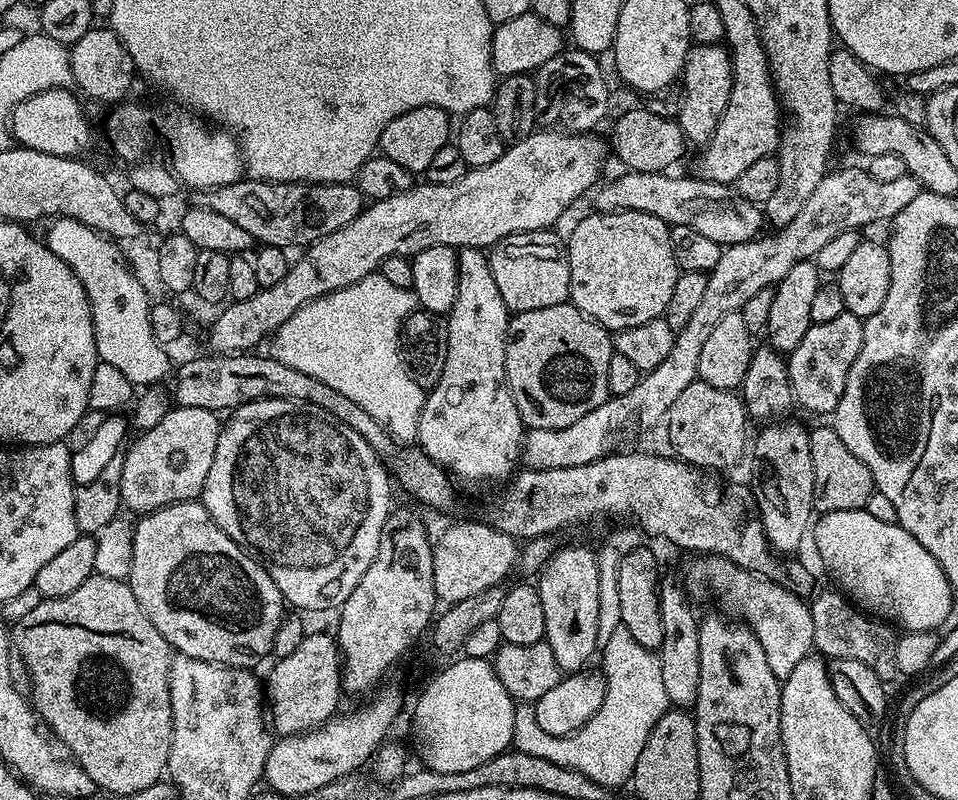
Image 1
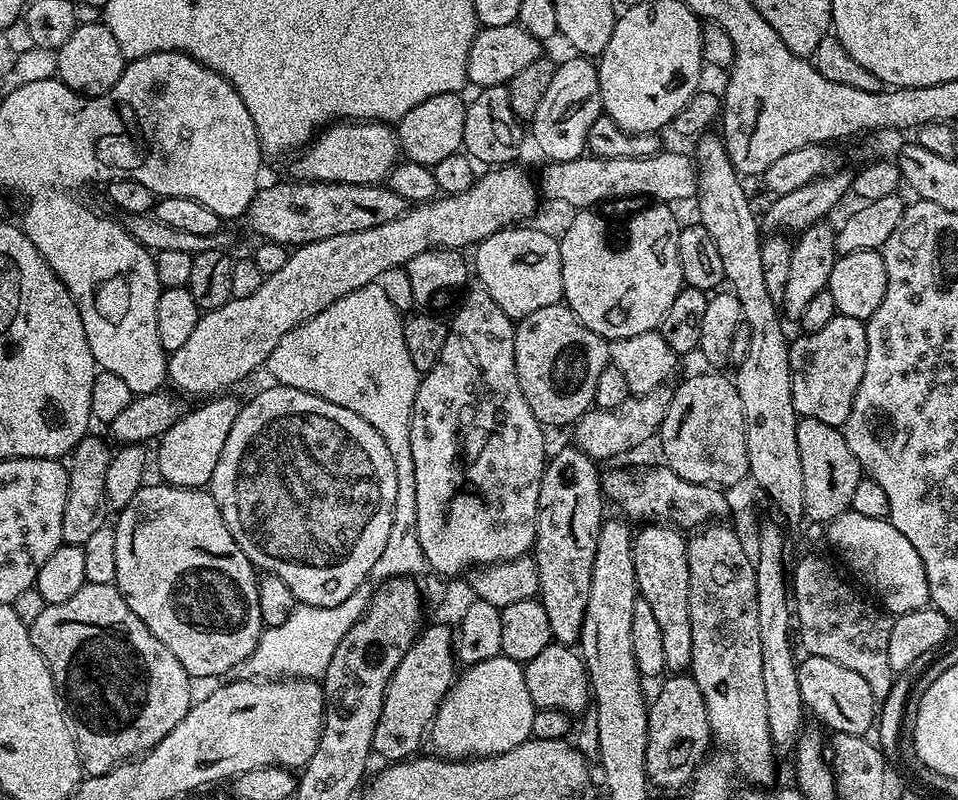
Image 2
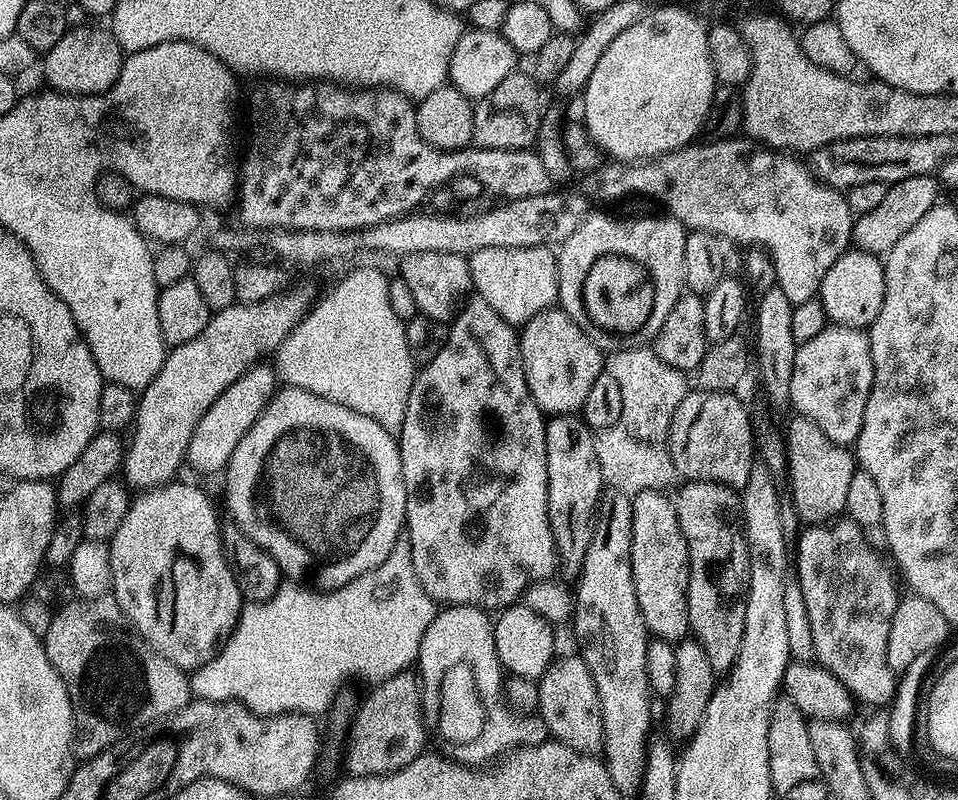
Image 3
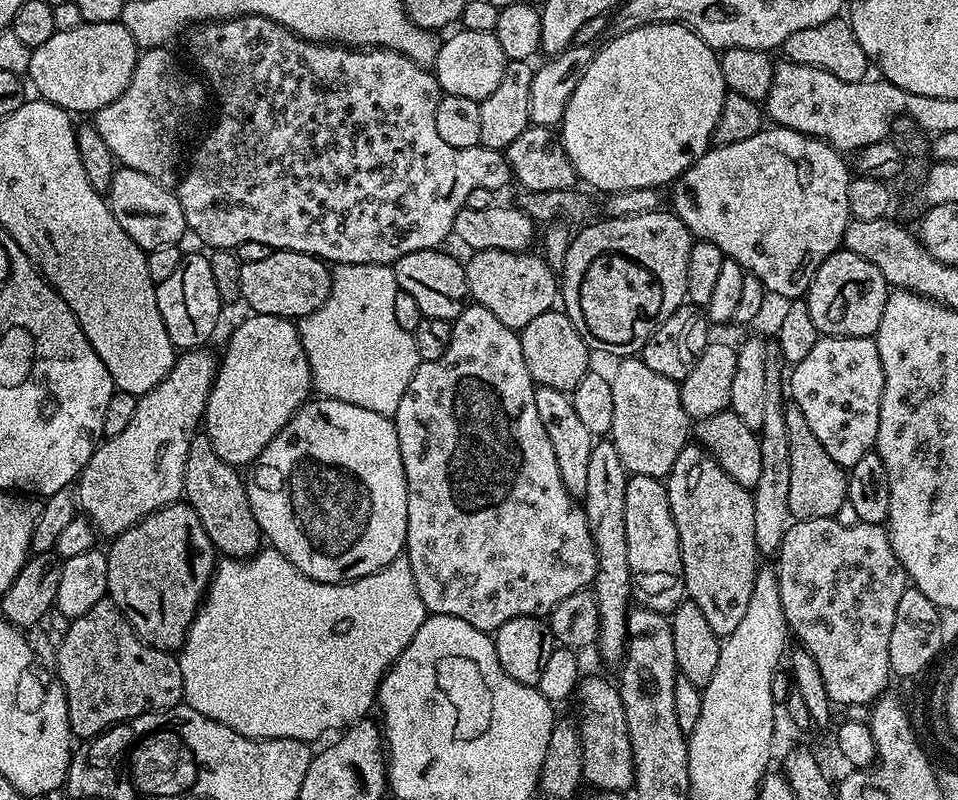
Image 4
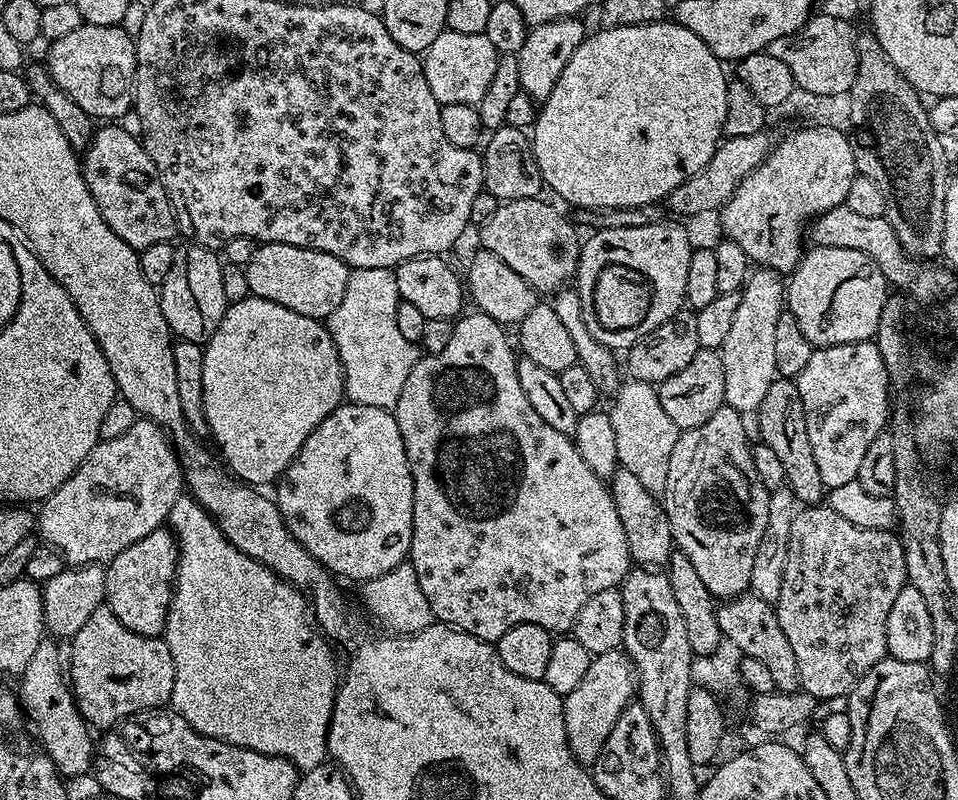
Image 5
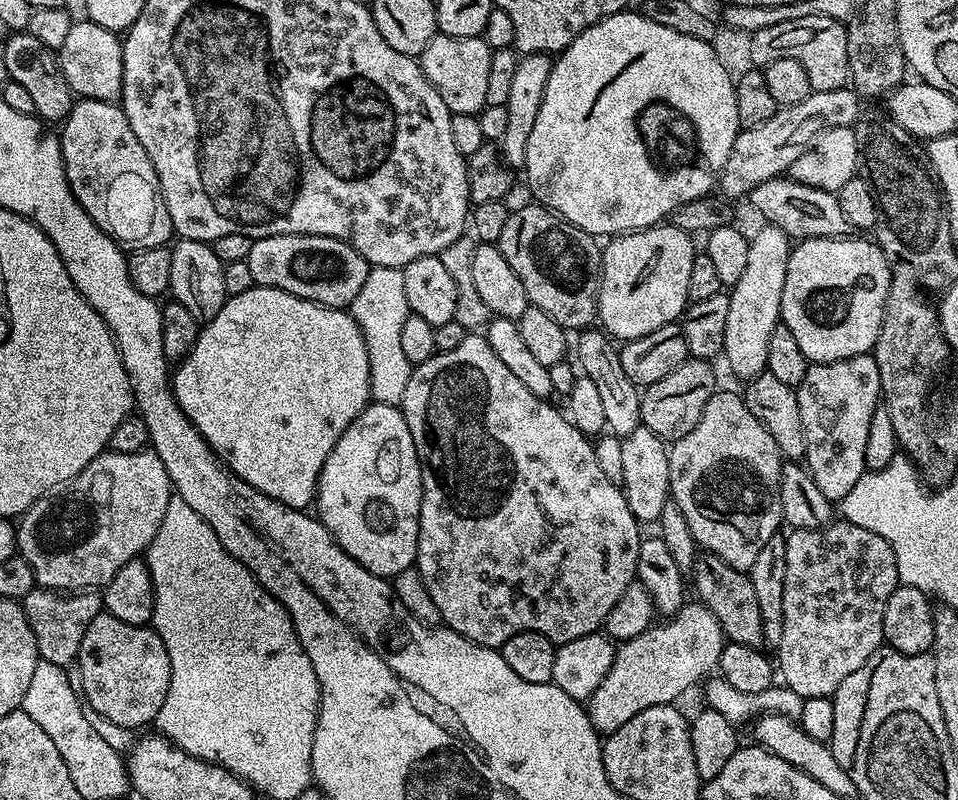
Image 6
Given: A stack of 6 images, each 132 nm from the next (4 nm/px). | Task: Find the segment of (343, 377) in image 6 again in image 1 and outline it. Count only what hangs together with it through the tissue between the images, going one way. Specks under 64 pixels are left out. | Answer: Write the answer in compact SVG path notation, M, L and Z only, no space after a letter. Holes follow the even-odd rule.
M169 407L166 418L150 430L139 433L122 456L121 501L123 507L135 514L157 512L183 500L196 500L203 493L222 420L217 413L197 408Z

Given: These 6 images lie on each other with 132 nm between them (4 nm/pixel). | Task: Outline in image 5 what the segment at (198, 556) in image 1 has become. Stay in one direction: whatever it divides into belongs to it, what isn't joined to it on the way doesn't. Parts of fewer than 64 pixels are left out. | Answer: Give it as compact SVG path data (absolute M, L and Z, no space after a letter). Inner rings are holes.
M167 527L155 528L146 538L126 546L122 554L109 560L106 574L106 607L114 610L118 622L143 636L160 636L166 626L168 606L176 579L176 537Z

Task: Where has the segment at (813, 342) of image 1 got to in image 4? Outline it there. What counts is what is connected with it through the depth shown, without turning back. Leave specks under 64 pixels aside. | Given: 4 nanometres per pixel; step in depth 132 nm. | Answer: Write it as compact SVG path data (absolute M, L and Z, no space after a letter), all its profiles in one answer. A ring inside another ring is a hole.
M821 335L810 354L791 365L786 380L791 403L802 410L802 418L822 442L826 454L843 468L853 466L863 454L875 449L883 385L882 358L878 358L872 336Z

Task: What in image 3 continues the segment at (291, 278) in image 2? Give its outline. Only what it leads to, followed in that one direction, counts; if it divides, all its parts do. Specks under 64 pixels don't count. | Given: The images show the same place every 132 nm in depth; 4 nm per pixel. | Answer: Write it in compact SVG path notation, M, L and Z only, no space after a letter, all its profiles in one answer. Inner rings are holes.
M295 284L262 302L237 302L226 310L212 312L197 337L165 355L158 374L136 401L136 418L130 428L132 441L127 441L122 465L122 480L129 489L158 488L177 479L176 471L185 467L190 438L194 438L202 414L246 370L271 357L317 299L314 285Z

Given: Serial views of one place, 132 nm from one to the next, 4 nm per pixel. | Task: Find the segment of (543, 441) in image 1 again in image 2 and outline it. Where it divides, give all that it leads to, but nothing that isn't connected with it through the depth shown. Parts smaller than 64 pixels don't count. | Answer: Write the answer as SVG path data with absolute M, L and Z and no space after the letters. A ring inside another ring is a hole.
M661 386L644 396L629 395L628 400L614 410L596 408L585 412L574 425L575 447L581 448L592 460L603 462L612 460L615 456L623 457L631 448L647 445L651 441L648 439L651 436L653 439L659 433L660 423L666 414L671 397L672 388Z

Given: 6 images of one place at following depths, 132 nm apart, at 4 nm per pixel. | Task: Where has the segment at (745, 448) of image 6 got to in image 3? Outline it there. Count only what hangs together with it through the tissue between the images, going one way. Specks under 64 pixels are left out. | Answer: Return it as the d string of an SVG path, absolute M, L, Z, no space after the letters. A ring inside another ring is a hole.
M694 480L683 485L680 493L675 493L674 503L678 522L682 526L682 534L686 538L686 546L690 554L690 582L688 583L688 627L691 635L700 643L710 660L710 666L717 674L727 674L738 658L738 650L742 646L742 634L746 630L746 598L748 597L748 544L744 540L744 521L740 514L740 498L733 489L725 484L715 484L709 480Z

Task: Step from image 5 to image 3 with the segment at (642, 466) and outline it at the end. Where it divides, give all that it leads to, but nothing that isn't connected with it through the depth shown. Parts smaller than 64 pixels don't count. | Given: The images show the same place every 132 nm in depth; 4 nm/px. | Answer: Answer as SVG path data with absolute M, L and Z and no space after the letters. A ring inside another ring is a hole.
M629 346L620 348L617 352L608 352L605 362L604 371L618 382L618 387L622 393L622 418L620 424L630 435L633 441L643 442L645 445L652 446L657 442L667 441L670 422L674 422L674 410L678 410L678 402L690 391L690 384L687 384L685 373L674 370L674 366L662 362L658 354L654 354L651 346Z

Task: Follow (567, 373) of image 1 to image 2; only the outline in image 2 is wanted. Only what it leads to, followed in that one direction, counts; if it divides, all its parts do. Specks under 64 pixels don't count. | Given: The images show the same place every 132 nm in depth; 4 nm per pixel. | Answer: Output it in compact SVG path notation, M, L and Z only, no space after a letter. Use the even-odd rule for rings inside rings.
M561 302L554 306L542 306L542 310L534 310L534 314L525 316L516 324L514 338L514 362L518 374L518 386L522 386L522 394L534 414L534 418L542 426L548 424L575 425L576 421L593 407L594 386L602 375L602 370L609 364L608 341L603 336L594 334Z

